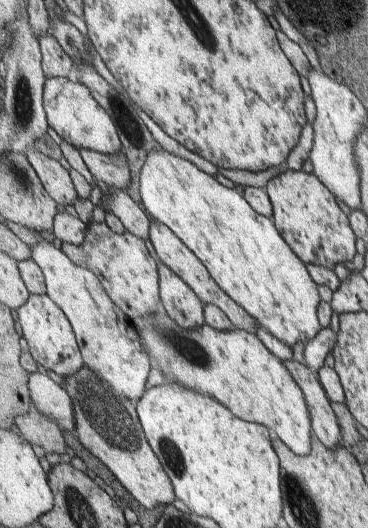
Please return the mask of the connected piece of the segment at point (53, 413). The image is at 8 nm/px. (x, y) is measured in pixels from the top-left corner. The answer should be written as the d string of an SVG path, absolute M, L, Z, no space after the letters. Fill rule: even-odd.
M42 372L31 373L29 389L33 403L46 418L56 421L63 430L77 434L77 420L73 398L66 392L60 378L55 377L49 372L46 374L42 374Z

